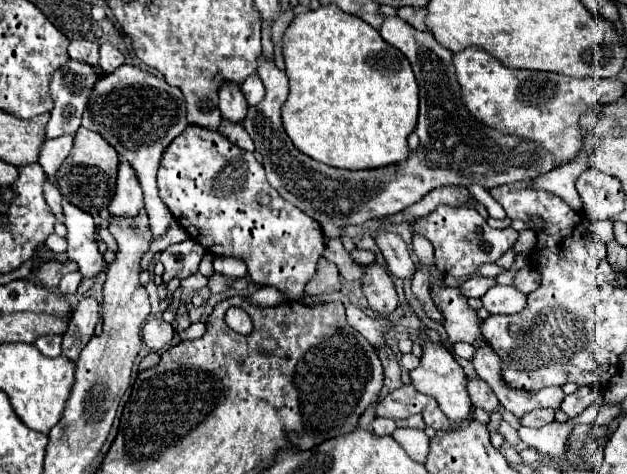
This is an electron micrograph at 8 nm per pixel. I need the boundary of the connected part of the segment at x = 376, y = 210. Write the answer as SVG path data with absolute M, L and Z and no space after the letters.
M385 16L383 24L381 24L381 36L385 42L393 44L395 48L399 48L411 62L417 84L419 84L419 122L417 122L417 134L421 138L421 146L411 152L411 156L405 162L393 164L393 166L385 166L385 168L375 168L375 170L341 170L341 168L333 168L327 164L321 164L317 160L313 160L311 156L299 152L291 138L287 136L285 128L283 128L283 120L281 120L281 106L287 100L287 92L289 92L289 84L287 84L287 76L285 72L281 72L273 62L267 62L261 56L261 66L259 66L259 78L265 84L265 98L257 104L251 106L243 126L247 130L247 134L253 138L255 142L255 150L263 156L263 166L267 172L267 180L269 184L291 204L295 204L297 208L301 208L305 214L309 214L311 218L315 218L317 222L337 222L337 226L347 226L347 224L363 224L365 220L371 218L383 218L383 216L391 216L397 214L401 210L405 210L407 206L415 204L419 198L423 198L427 192L453 184L453 186L469 186L469 184L479 184L485 188L493 188L493 186L503 186L503 184L513 184L517 180L527 180L527 178L535 178L537 174L545 174L549 170L553 170L553 158L549 158L549 154L543 154L543 150L533 144L533 142L523 142L521 138L513 138L513 136L503 136L497 134L495 130L489 130L487 126L481 126L461 104L461 94L459 94L459 84L455 78L455 70L453 70L453 62L451 62L451 52L443 46L437 44L437 40L433 38L433 34L429 32L419 32L415 30L411 24L403 22L399 16Z

